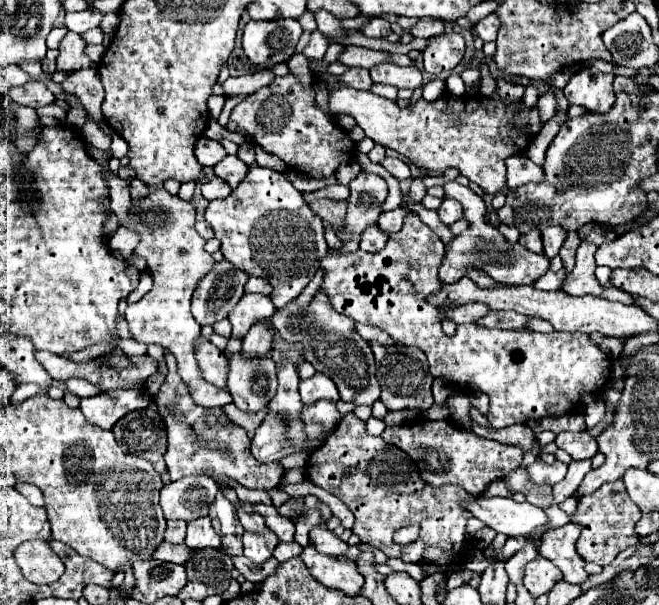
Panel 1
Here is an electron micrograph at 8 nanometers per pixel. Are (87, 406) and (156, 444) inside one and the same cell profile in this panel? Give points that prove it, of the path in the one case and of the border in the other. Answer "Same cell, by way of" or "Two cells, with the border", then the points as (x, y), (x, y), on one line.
Two cells, with the border (112, 430), (112, 427), (114, 427), (114, 425), (120, 419), (122, 419), (122, 417), (124, 417), (124, 415), (130, 414), (130, 411), (148, 408)

